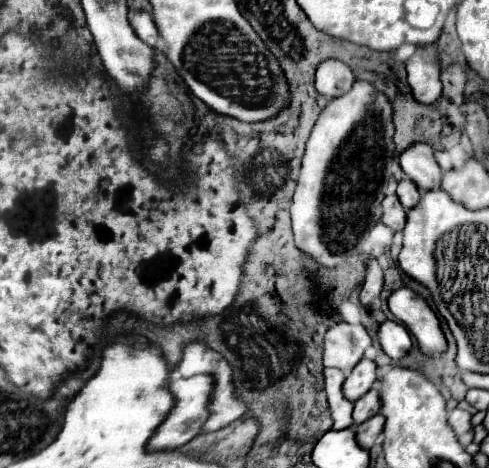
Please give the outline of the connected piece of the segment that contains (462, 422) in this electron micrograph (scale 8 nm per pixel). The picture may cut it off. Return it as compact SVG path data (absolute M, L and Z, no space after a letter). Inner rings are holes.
M454 408L450 414L448 414L448 424L452 426L458 442L462 446L468 446L472 442L472 424L470 424L470 414L466 410L460 410L460 408Z

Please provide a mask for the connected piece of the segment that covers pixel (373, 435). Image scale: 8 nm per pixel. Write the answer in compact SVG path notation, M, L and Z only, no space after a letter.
M380 414L372 416L370 420L362 422L358 428L356 428L356 440L358 444L364 448L364 450L370 450L378 438L378 434L382 432L384 428L384 418Z

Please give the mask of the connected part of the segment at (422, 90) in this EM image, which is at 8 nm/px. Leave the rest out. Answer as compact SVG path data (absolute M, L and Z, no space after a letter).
M436 44L420 46L416 54L406 62L408 84L414 90L414 98L420 104L434 104L442 94L442 82L438 72Z

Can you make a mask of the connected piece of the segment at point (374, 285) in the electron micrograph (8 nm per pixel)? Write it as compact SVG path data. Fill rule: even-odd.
M368 260L366 264L368 264L368 272L366 272L366 280L364 280L362 290L360 290L360 302L366 308L370 308L382 290L384 274L382 274L382 268L378 266L376 260Z

